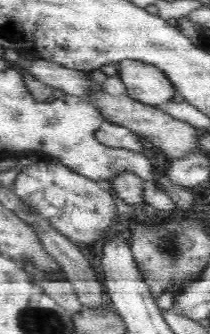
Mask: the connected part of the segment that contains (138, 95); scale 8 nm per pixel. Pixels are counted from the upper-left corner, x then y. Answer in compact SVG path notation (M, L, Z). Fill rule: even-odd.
M133 59L120 60L116 65L129 97L158 107L173 99L175 86L156 65Z

